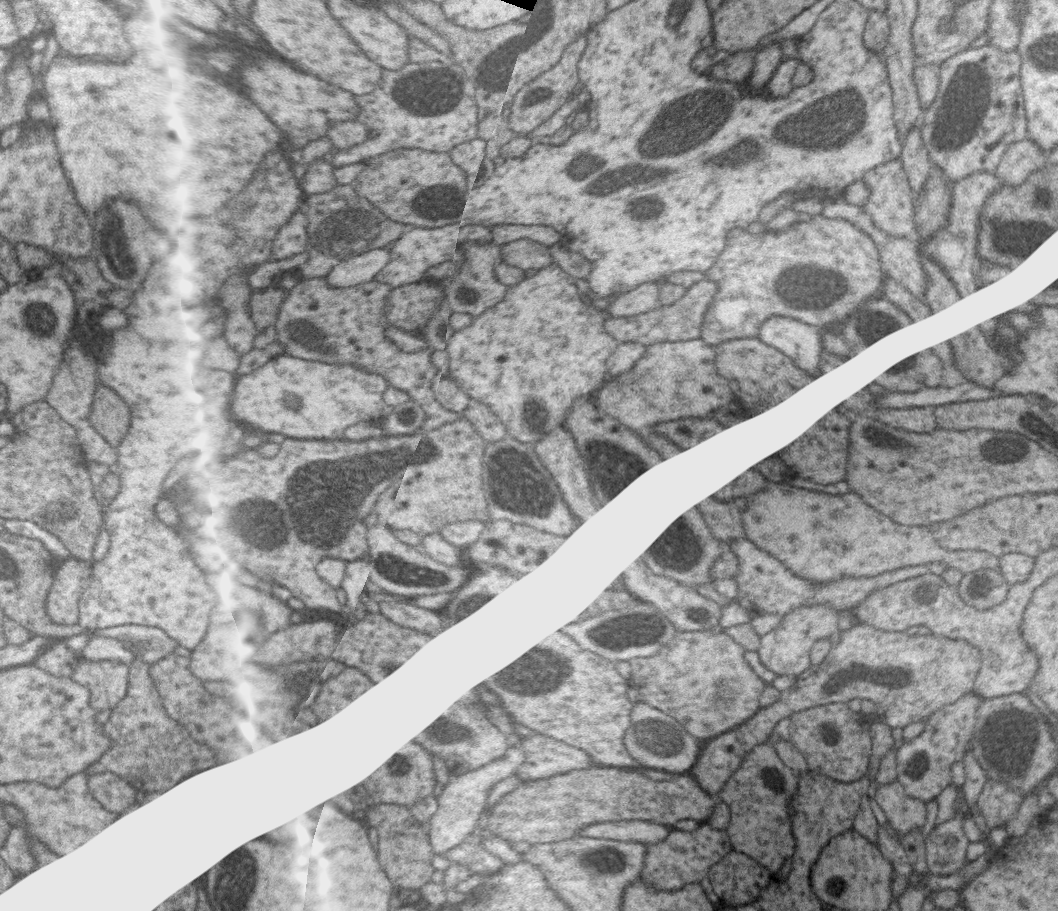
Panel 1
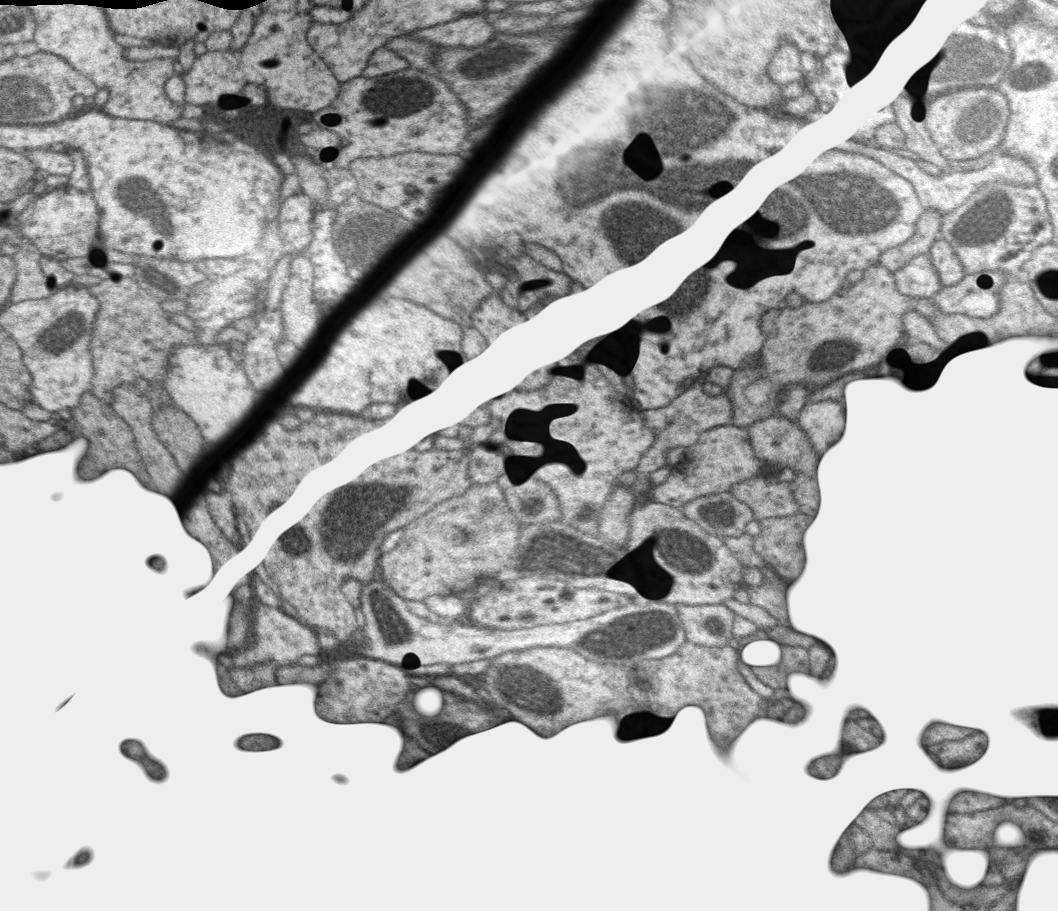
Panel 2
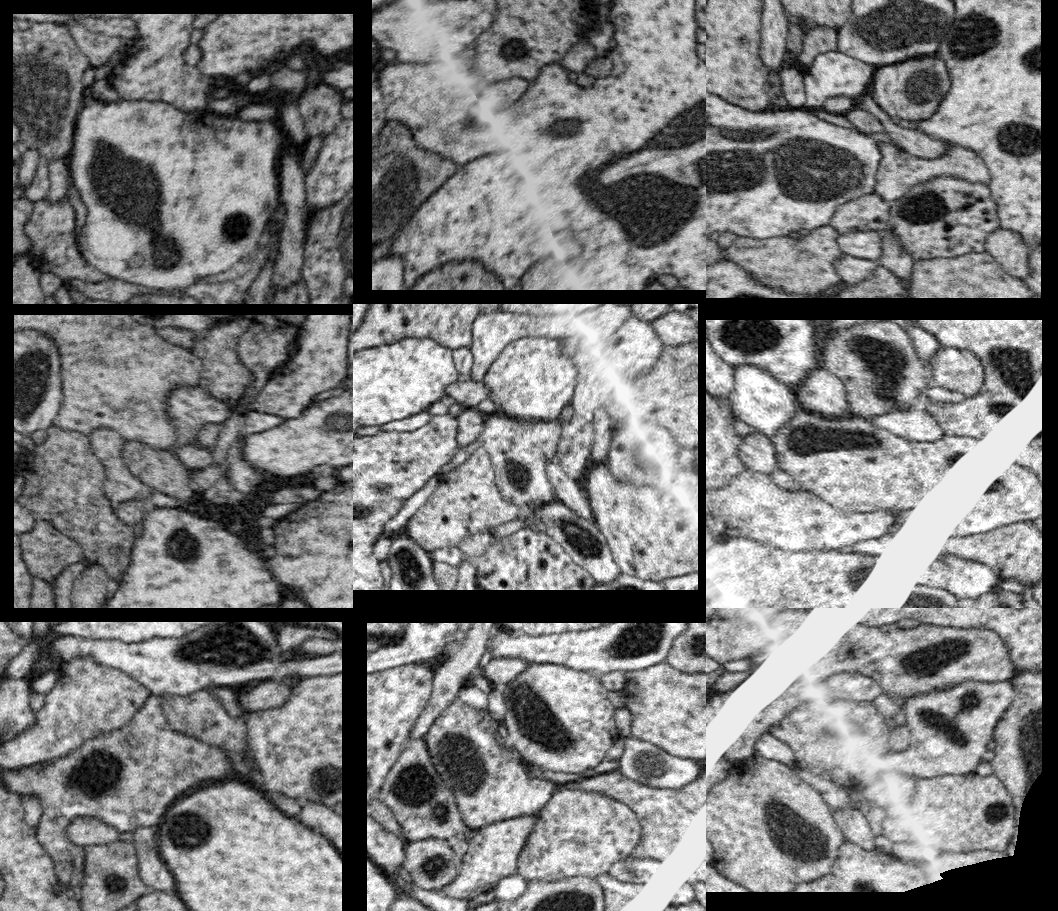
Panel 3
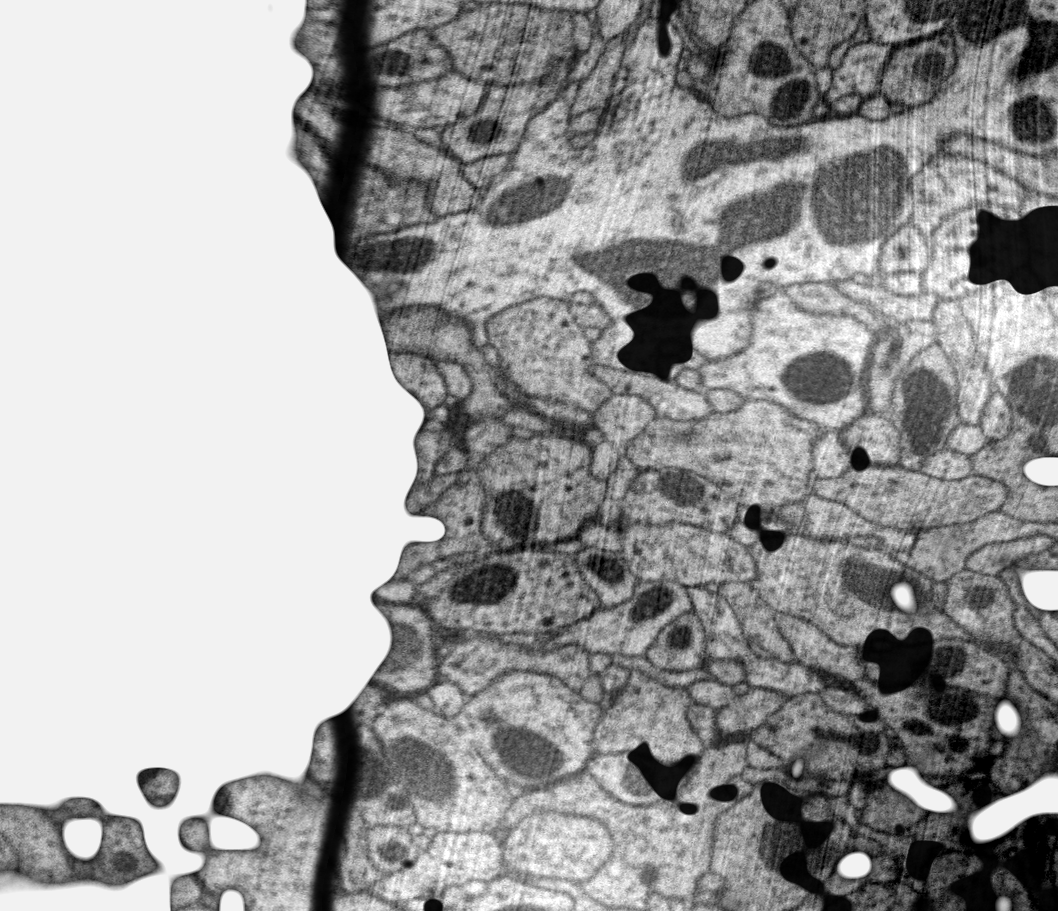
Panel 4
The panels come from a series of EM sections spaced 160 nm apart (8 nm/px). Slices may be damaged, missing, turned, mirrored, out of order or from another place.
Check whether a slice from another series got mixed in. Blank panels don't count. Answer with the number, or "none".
none

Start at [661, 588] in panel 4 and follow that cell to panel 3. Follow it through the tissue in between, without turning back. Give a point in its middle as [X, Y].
[631, 645]

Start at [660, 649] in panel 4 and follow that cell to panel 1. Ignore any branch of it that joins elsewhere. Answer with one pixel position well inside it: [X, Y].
[691, 613]

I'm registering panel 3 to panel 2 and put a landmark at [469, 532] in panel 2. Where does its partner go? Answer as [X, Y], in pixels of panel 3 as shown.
[475, 495]

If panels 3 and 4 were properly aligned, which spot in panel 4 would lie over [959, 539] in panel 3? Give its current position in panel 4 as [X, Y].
[927, 535]

